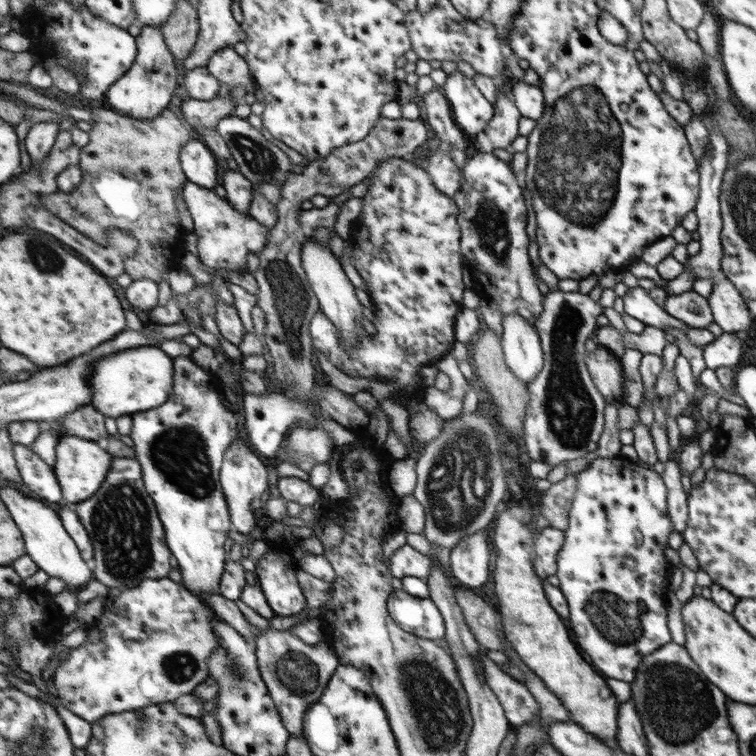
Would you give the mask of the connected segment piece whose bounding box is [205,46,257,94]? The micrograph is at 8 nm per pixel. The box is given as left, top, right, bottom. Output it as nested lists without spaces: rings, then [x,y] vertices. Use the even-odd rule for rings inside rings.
[[[224,46],[214,52],[207,61],[205,68],[208,69],[216,80],[225,86],[241,86],[246,93],[254,92],[257,87],[251,82],[248,66],[243,57],[233,51],[233,46]]]

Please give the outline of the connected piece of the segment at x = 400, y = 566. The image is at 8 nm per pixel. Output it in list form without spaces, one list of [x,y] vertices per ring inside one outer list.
[[[407,544],[401,545],[387,558],[387,566],[392,578],[402,579],[407,576],[418,578],[422,581],[429,575],[431,562],[427,555],[421,554]]]

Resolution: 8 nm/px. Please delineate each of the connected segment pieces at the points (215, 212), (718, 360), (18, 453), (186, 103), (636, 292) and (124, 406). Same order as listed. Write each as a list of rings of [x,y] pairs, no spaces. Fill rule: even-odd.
[[[186,180],[182,197],[193,220],[191,232],[196,236],[197,256],[205,266],[213,270],[225,268],[226,270],[242,271],[247,254],[253,252],[258,256],[267,246],[270,230],[267,230],[249,214],[233,210],[231,205],[224,198],[215,195],[212,189],[203,188],[197,183]]]
[[[723,332],[715,337],[712,343],[702,347],[705,366],[713,371],[719,366],[733,366],[741,354],[739,341],[734,332]]]
[[[14,443],[14,457],[25,484],[33,493],[49,502],[66,502],[54,468],[32,449],[32,445]]]
[[[215,98],[209,101],[199,101],[194,99],[183,100],[179,110],[191,127],[201,125],[206,129],[215,129],[216,123],[233,115],[237,101],[233,102],[232,98]]]
[[[641,287],[627,289],[622,296],[622,302],[624,314],[629,318],[636,318],[639,322],[643,322],[644,325],[653,326],[661,330],[671,326],[683,330],[683,332],[689,327],[684,322],[669,316],[662,308],[659,308],[651,300],[648,291],[641,289]]]
[[[139,346],[125,352],[117,352],[101,360],[93,374],[93,392],[95,408],[107,416],[117,418],[132,415],[151,408],[159,407],[172,392],[175,378],[172,359],[159,346]]]

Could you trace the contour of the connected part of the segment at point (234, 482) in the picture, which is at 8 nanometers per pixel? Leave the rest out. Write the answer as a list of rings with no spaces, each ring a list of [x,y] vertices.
[[[239,437],[233,439],[227,448],[227,452],[224,455],[224,464],[220,467],[219,474],[220,484],[223,486],[224,497],[229,505],[229,516],[232,519],[233,530],[247,534],[255,528],[255,522],[253,517],[253,510],[249,509],[249,503],[253,498],[264,498],[267,493],[267,472],[265,466],[261,463],[261,459],[255,452],[253,452]]]

